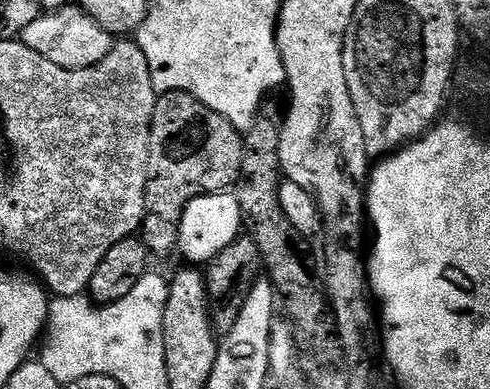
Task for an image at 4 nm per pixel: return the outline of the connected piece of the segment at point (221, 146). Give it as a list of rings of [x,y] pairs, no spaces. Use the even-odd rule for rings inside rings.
[[[171,92],[160,95],[155,102],[151,123],[151,157],[147,167],[147,197],[141,239],[148,253],[175,252],[179,242],[179,223],[185,206],[193,198],[209,192],[226,192],[239,179],[243,157],[243,136],[221,114],[209,110],[196,96]]]

